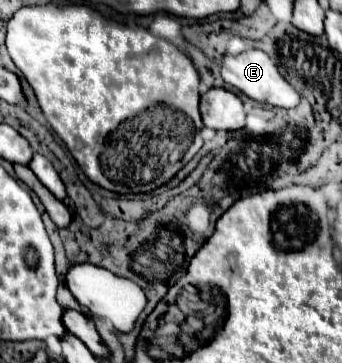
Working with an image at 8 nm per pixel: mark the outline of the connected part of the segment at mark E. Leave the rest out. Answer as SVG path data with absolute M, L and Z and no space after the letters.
M245 50L235 56L223 56L221 76L229 86L237 88L251 100L267 102L277 108L293 108L299 104L299 94L287 84L287 80L283 78L283 74L277 68L277 62L271 60L263 50Z

